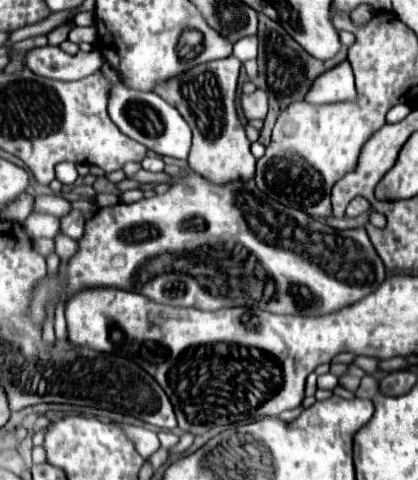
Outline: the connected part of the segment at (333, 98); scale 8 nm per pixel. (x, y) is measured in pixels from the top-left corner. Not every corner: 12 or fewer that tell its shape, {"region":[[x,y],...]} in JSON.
{"region":[[349,62],[321,74],[305,100],[309,104],[355,102]]}

